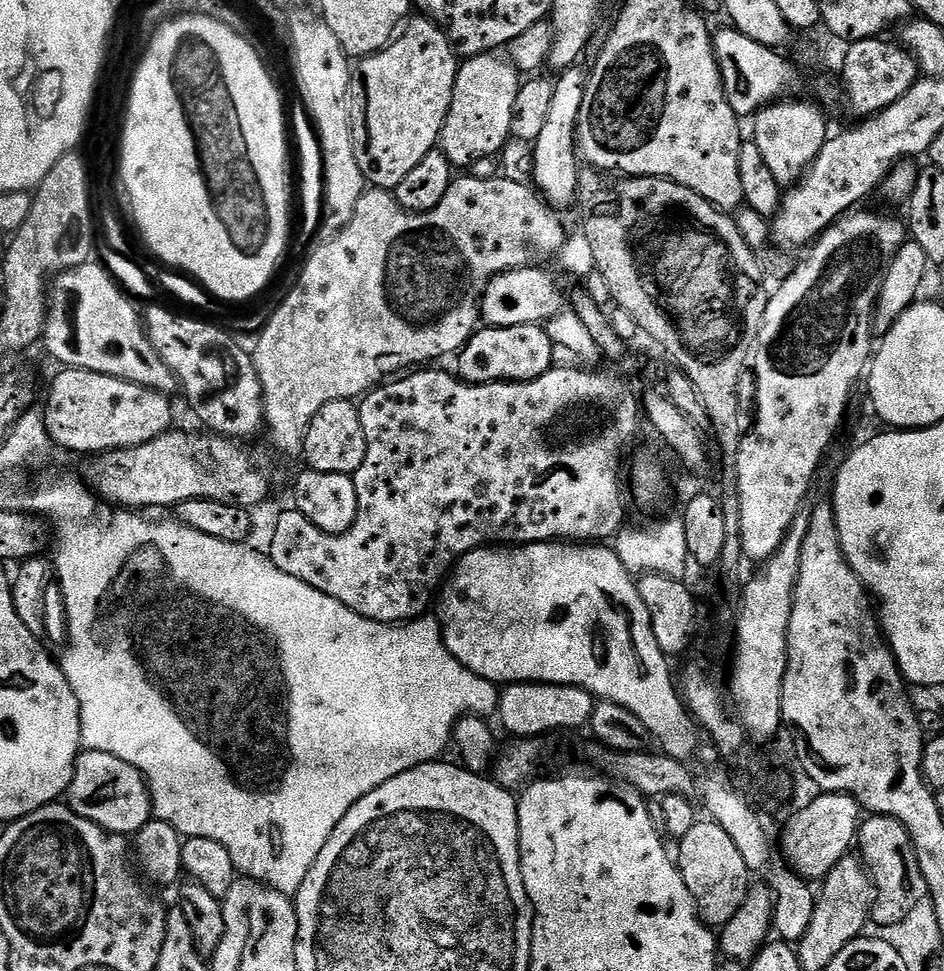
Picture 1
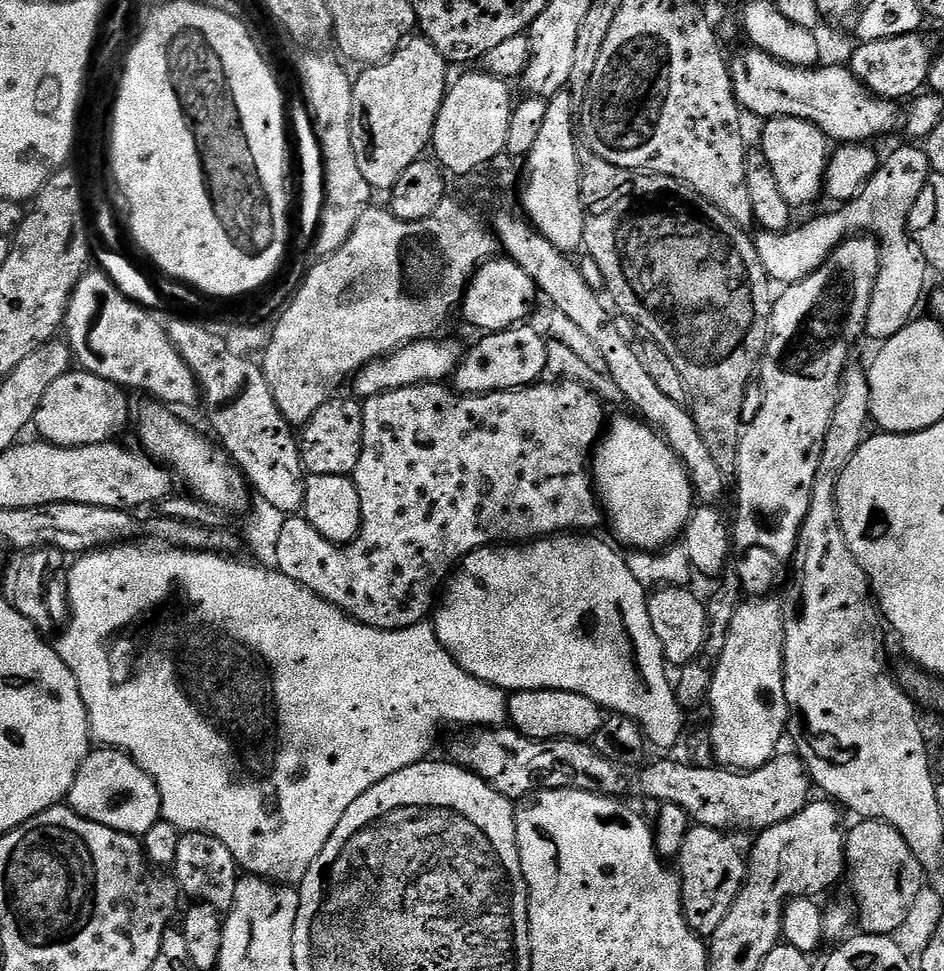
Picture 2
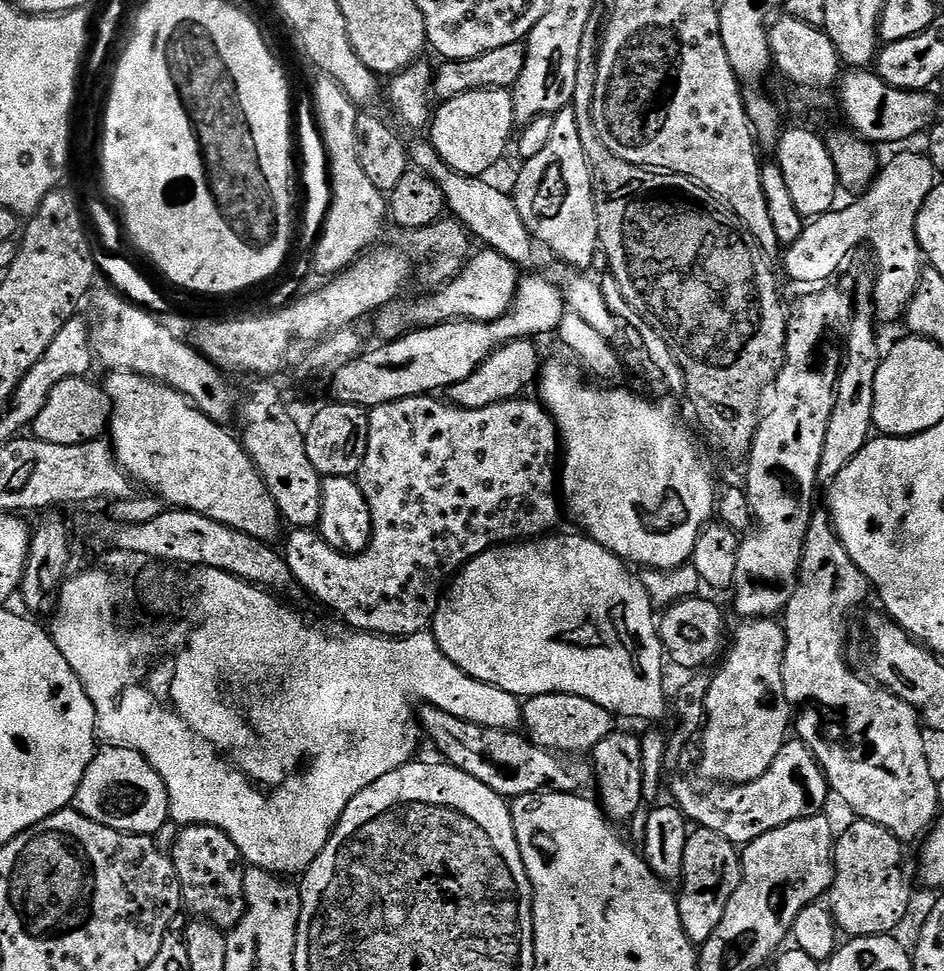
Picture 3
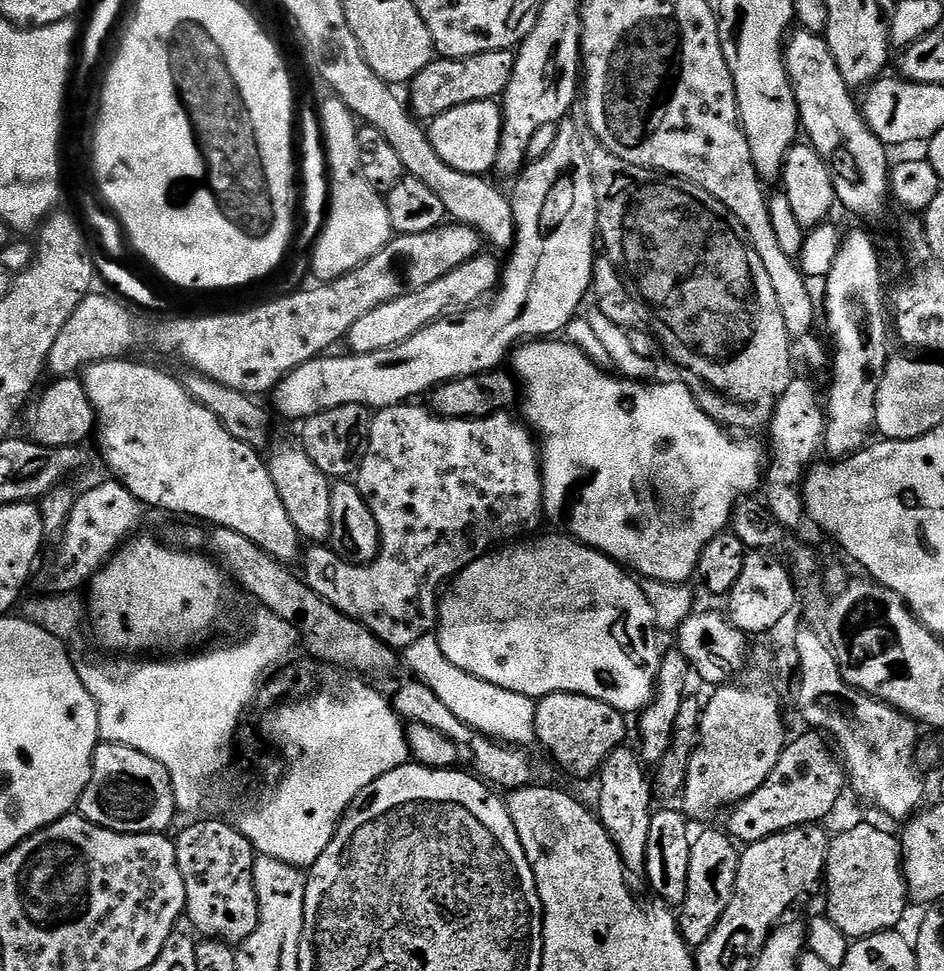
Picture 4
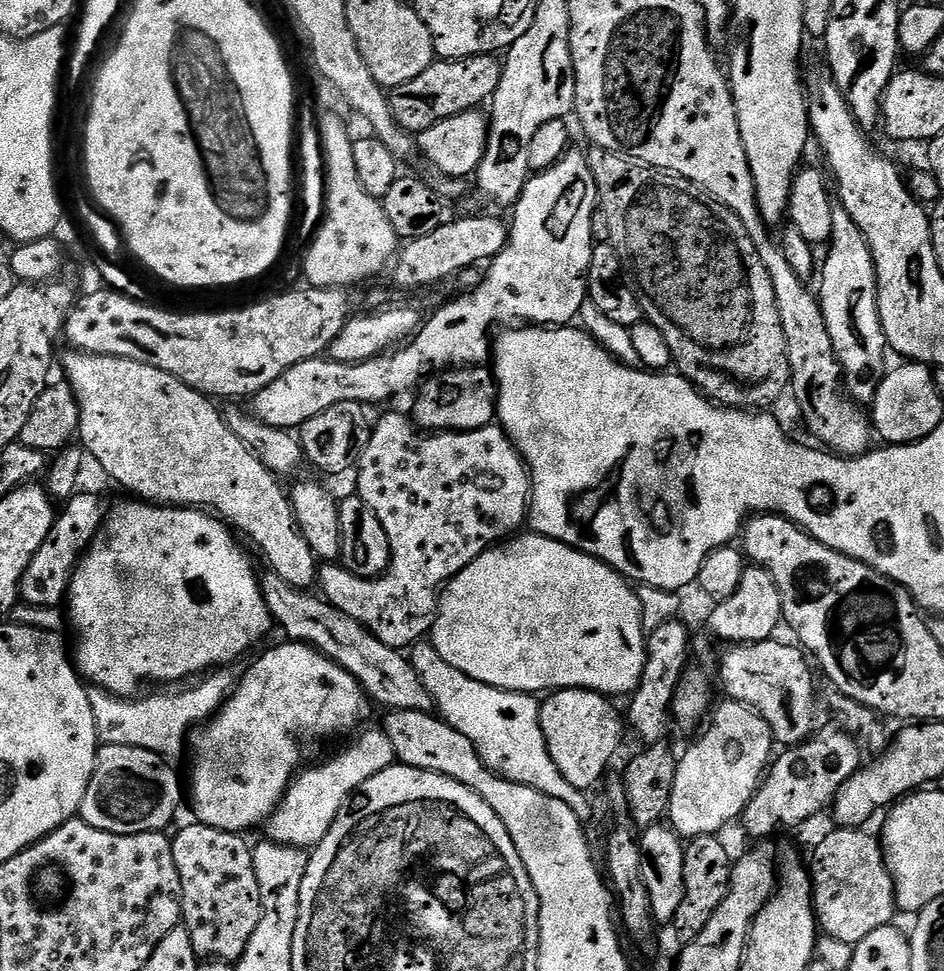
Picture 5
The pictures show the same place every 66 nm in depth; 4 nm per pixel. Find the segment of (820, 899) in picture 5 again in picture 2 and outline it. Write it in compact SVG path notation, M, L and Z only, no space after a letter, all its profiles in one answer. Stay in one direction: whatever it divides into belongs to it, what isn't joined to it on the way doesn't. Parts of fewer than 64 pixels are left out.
M861 819L860 824L853 828L849 827L844 841L844 862L846 865L846 880L856 887L856 904L854 912L858 917L858 928L861 933L869 936L892 936L908 920L908 915L912 912L912 903L916 900L916 895L920 892L920 880L922 884L922 873L918 858L906 846L906 838L881 820Z

